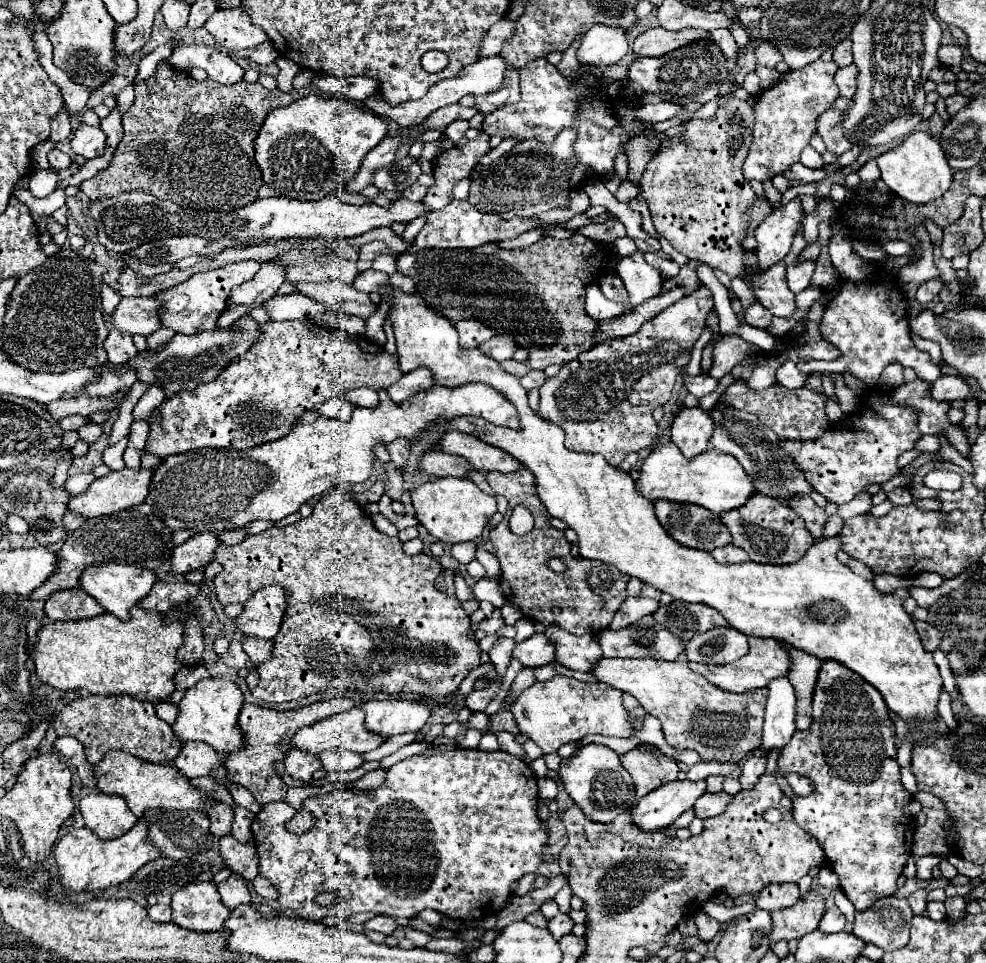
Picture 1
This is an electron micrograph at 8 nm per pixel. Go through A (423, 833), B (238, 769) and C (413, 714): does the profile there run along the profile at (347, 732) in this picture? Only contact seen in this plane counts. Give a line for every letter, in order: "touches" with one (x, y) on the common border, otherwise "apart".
A: apart
B: touches (342, 712)
C: touches (367, 727)

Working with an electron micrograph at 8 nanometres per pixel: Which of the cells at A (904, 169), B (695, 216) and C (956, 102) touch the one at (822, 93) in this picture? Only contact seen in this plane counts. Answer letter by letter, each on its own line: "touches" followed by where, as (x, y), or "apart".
A: apart
B: touches (750, 147)
C: apart

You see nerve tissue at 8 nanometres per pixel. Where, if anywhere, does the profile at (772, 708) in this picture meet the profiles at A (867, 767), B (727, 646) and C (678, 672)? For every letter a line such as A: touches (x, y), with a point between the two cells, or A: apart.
A: touches (789, 741)
B: apart
C: touches (763, 716)

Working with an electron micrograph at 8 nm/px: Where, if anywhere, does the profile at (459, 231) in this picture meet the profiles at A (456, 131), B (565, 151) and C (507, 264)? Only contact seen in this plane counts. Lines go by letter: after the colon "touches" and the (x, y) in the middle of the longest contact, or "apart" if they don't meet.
A: apart
B: touches (480, 210)
C: touches (455, 247)

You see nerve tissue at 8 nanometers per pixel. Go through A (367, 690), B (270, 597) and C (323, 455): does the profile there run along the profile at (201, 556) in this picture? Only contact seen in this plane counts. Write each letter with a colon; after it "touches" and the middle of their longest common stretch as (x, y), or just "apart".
A: touches (215, 551)
B: apart
C: touches (208, 531)

